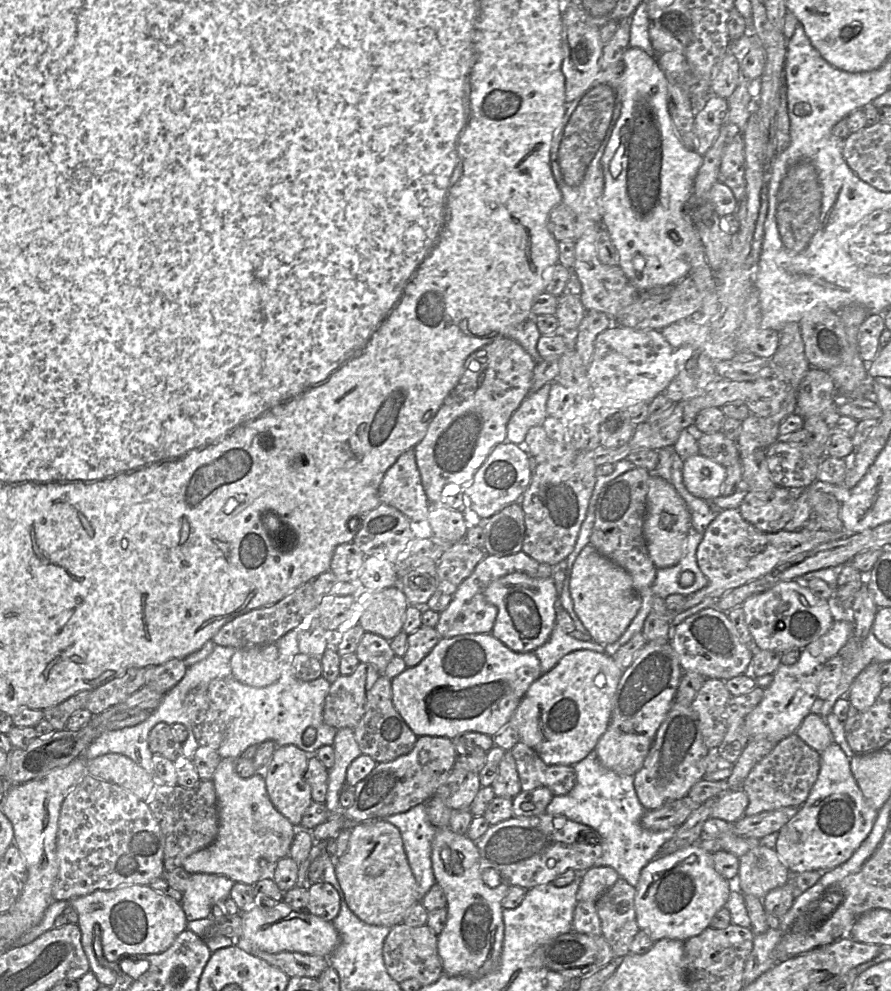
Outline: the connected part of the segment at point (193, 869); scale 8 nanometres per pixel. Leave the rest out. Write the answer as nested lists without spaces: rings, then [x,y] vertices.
[[[222,758],[211,780],[216,794],[217,837],[208,847],[186,857],[182,862],[183,868],[188,874],[223,875],[235,883],[248,885],[255,884],[265,873],[273,879],[273,866],[279,859],[288,856],[296,827],[274,807],[269,799],[264,777],[258,771],[249,777],[239,776],[235,771],[234,759]]]

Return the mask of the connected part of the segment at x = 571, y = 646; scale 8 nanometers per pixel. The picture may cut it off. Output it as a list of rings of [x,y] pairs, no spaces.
[[[556,624],[547,642],[538,647],[534,653],[540,660],[542,673],[545,674],[550,671],[562,657],[572,651],[580,649],[589,649],[600,653],[604,652],[603,645],[594,640],[579,640],[565,632],[561,626]]]

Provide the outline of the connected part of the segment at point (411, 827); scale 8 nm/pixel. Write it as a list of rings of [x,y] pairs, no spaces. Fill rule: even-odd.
[[[425,803],[383,819],[396,826],[401,833],[408,863],[417,883],[417,902],[421,902],[436,883],[431,852],[432,841],[438,828],[430,823]]]

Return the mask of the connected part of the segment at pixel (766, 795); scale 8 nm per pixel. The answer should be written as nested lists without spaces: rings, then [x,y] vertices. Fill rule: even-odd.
[[[796,733],[780,741],[750,771],[742,790],[748,797],[745,815],[752,816],[783,807],[800,807],[807,799],[820,771],[820,753],[807,745]]]

